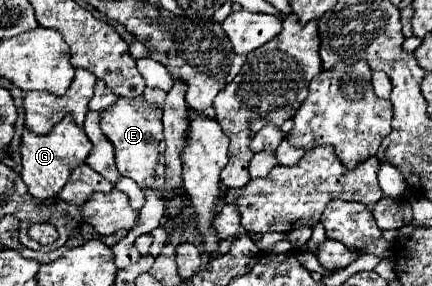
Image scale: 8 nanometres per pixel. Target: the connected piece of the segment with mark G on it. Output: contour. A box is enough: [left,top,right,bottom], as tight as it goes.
[21,115,93,199]

